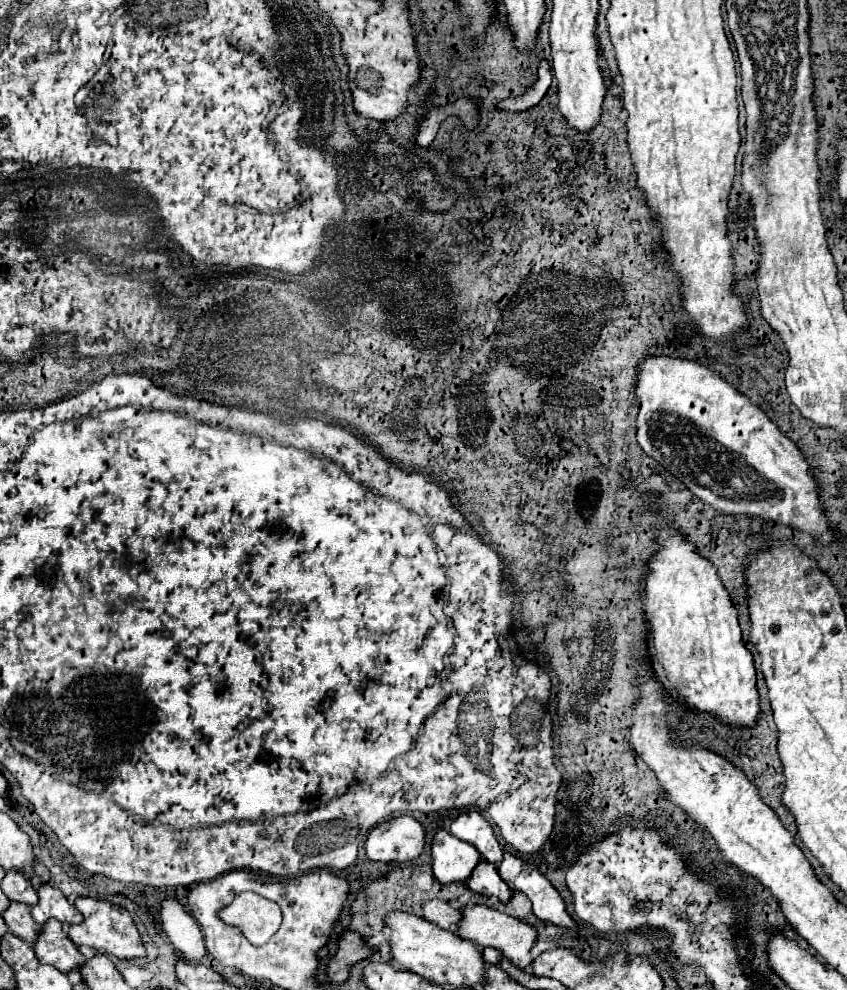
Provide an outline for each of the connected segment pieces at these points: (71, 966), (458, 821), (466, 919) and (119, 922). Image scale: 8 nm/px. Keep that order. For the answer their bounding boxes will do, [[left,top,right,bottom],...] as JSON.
[[33,920,85,974],[451,810,503,864],[457,906,537,970],[69,898,145,960]]

